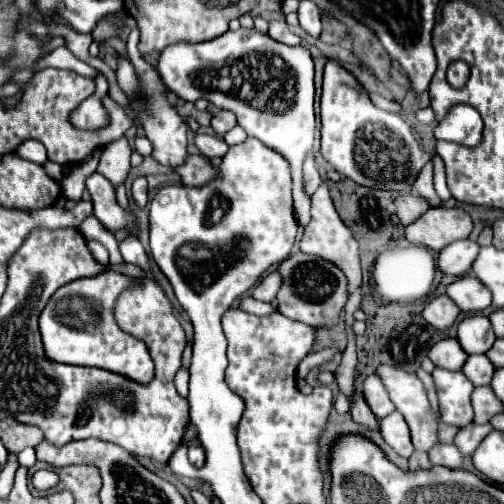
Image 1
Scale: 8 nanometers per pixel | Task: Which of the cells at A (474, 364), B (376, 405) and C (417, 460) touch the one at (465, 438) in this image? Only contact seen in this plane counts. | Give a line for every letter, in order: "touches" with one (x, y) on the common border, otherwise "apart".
A: apart
B: apart
C: apart

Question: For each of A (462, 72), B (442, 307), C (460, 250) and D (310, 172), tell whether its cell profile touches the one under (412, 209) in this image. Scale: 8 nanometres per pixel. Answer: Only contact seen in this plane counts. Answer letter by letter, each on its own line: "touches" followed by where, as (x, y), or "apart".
A: apart
B: apart
C: apart
D: apart

